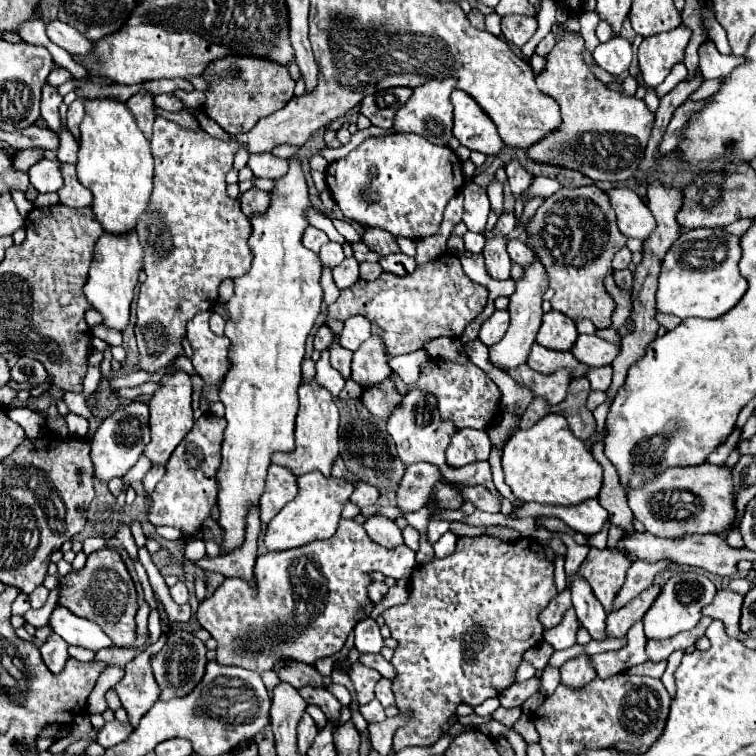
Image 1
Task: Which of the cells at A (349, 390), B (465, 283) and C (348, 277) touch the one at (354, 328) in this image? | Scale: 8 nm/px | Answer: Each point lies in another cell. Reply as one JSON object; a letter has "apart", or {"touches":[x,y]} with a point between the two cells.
{"A":"apart","B":{"touches":[364,319]},"C":"apart"}

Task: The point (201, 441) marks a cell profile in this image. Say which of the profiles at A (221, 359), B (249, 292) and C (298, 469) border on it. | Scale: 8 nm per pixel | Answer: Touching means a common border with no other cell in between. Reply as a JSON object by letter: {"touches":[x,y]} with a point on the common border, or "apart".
{"A":"apart","B":{"touches":[220,461]},"C":"apart"}

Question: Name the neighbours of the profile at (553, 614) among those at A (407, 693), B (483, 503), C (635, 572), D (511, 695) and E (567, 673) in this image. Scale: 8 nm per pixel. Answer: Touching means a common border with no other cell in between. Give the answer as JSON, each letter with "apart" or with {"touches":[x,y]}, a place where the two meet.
{"A":{"touches":[543,608]},"B":"apart","C":"apart","D":"apart","E":"apart"}

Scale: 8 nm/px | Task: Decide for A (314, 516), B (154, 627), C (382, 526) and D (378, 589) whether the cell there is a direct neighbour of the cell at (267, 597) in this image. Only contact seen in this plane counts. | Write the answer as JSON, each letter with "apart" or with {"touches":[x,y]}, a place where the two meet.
{"A":{"touches":[309,543]},"B":"apart","C":{"touches":[377,543]},"D":{"touches":[368,594]}}

